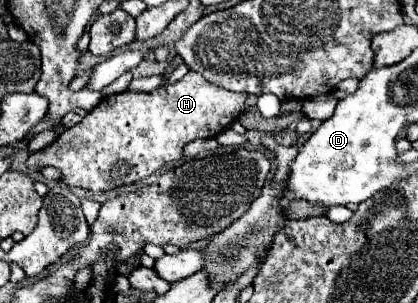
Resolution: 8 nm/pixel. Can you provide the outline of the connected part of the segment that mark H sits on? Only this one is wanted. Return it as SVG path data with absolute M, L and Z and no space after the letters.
M188 72L182 80L156 88L152 92L122 92L112 94L110 98L102 98L102 102L88 112L88 116L76 126L68 128L60 134L50 146L40 152L28 156L28 166L34 170L42 170L44 166L54 166L62 172L62 182L70 186L82 186L92 192L112 190L122 184L146 180L150 174L160 170L164 164L180 160L182 150L188 142L198 138L216 138L222 134L232 122L240 118L240 114L248 108L248 92L232 92L208 82L198 72Z

